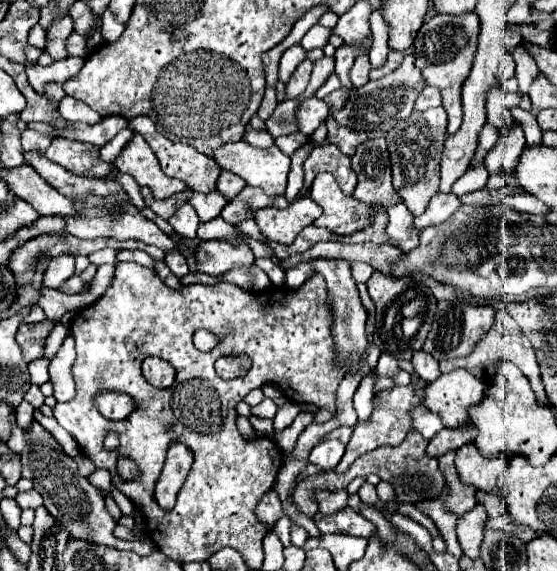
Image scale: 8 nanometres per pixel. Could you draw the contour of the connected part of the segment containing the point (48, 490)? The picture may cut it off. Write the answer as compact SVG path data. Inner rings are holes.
M33 421L33 427L25 431L27 447L21 451L21 475L33 481L33 489L39 491L45 499L45 509L57 519L59 527L69 533L69 539L85 539L89 543L113 547L113 549L127 549L137 555L149 555L153 553L153 541L145 539L145 543L137 541L123 541L113 535L115 531L115 519L109 515L105 507L105 497L83 477L79 475L77 463L63 453L61 445L53 439L51 433L47 433L37 421Z

